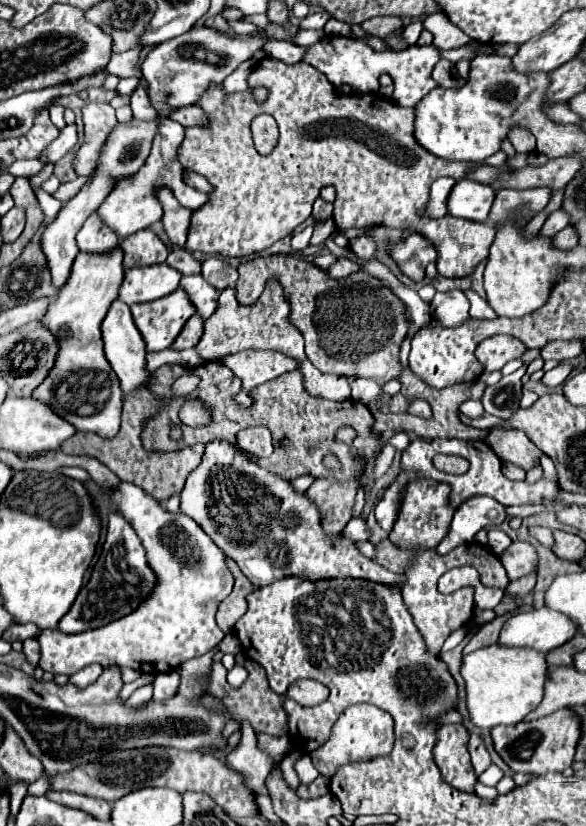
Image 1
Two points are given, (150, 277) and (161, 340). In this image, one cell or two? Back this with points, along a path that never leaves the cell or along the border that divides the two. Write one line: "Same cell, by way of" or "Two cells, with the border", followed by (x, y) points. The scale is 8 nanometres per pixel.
Two cells, with the border (130, 307), (131, 305), (153, 302), (158, 300), (158, 298), (169, 296), (170, 294), (172, 294), (172, 292), (175, 292), (179, 287)

